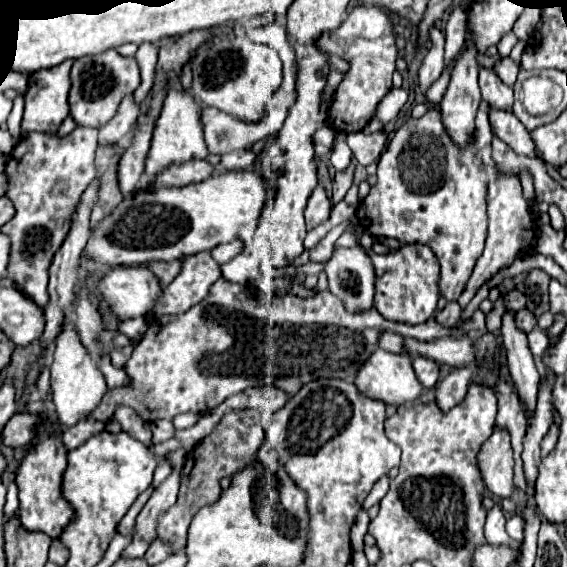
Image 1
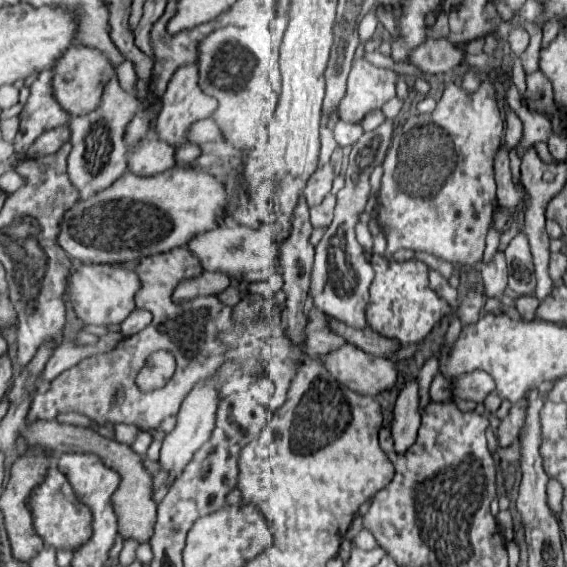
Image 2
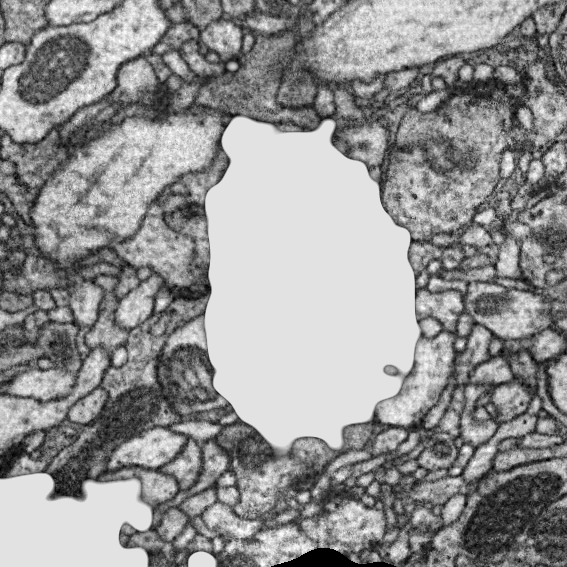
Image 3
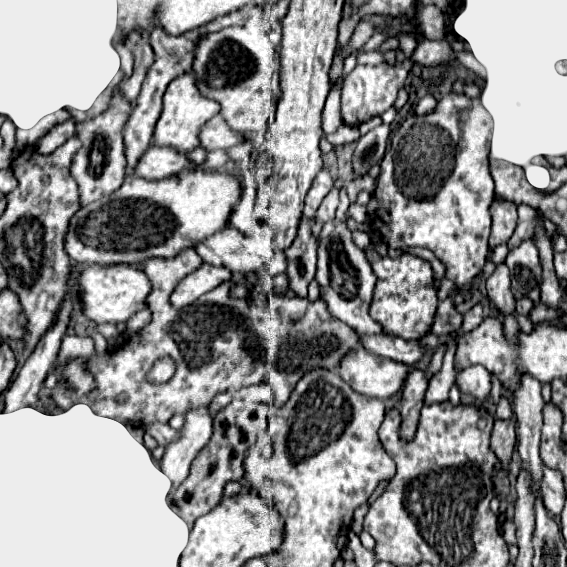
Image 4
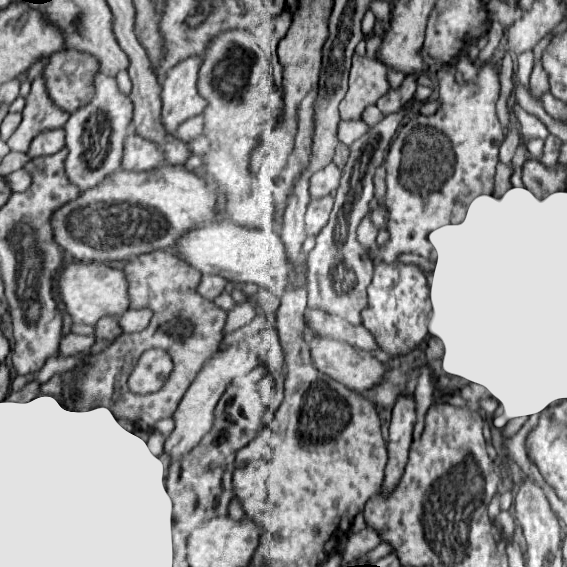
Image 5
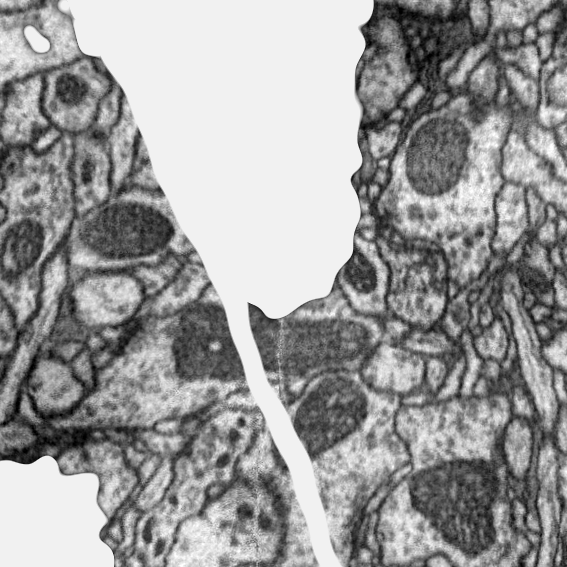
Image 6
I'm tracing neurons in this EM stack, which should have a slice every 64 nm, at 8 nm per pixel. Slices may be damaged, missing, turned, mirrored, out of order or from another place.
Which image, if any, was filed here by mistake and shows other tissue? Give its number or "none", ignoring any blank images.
3

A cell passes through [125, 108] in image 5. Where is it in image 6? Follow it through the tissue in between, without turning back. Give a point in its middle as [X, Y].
[92, 162]

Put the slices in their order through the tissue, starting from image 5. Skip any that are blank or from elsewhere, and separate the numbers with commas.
5, 2, 4, 6, 1

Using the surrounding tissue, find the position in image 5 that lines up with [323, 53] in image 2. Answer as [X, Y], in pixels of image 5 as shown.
[323, 53]

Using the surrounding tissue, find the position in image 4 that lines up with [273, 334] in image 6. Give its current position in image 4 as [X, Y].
[263, 338]

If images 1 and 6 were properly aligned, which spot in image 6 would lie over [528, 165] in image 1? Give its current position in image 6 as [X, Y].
[541, 159]

